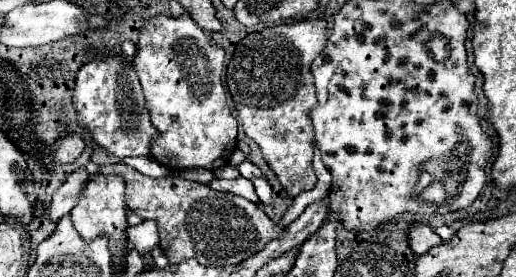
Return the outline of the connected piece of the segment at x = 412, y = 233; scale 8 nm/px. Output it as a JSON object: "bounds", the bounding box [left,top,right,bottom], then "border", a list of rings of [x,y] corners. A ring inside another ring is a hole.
{"bounds":[407,221,441,255],"border":[[[415,221],[407,227],[407,243],[415,255],[427,253],[431,247],[441,243],[441,237],[427,221]]]}

